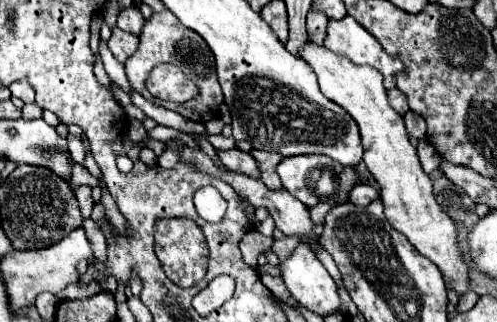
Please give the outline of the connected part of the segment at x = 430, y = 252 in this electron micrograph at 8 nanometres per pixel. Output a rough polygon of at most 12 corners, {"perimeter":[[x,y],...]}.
{"perimeter":[[324,45],[298,51],[348,111],[388,223],[470,289],[456,225],[432,193],[380,71]]}

